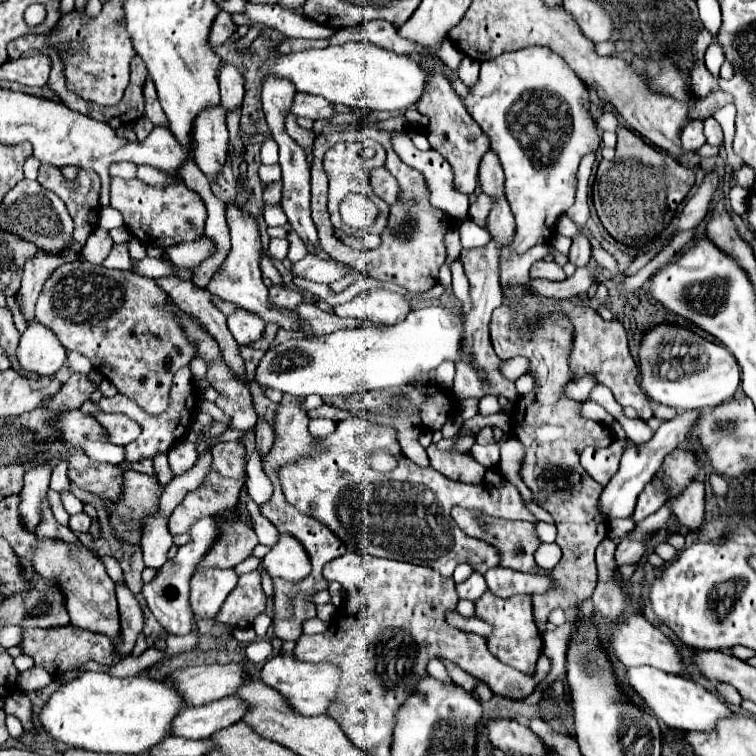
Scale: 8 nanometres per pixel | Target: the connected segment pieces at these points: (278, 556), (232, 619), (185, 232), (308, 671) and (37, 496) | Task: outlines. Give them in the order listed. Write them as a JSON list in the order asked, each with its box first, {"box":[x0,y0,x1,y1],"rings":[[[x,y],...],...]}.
[{"box":[263,534,311,582],"rings":[[[279,534],[279,540],[263,558],[263,566],[269,576],[283,578],[291,582],[301,582],[309,576],[311,562],[307,552],[301,548],[301,542],[291,534]]]},{"box":[217,572,267,628],"rings":[[[259,572],[241,574],[237,586],[219,610],[217,622],[233,628],[249,628],[253,624],[253,618],[265,610],[265,602],[267,598],[261,588]]]},{"box":[111,178,207,248],"rings":[[[111,178],[111,208],[123,214],[127,230],[141,240],[145,246],[167,248],[179,242],[195,240],[205,230],[207,210],[201,196],[189,190],[185,184],[175,184],[167,188],[153,188],[141,180]]]},{"box":[259,656,339,716],"rings":[[[273,656],[267,660],[267,664],[259,672],[261,682],[277,690],[291,706],[295,714],[303,716],[317,716],[323,714],[329,702],[333,700],[333,694],[339,686],[339,668],[333,664],[307,664],[307,662],[297,662],[293,656]]]},{"box":[19,462,53,534],"rings":[[[45,462],[41,466],[35,466],[35,468],[27,470],[25,478],[23,478],[23,490],[19,492],[19,498],[21,498],[19,516],[21,516],[21,522],[23,522],[25,530],[31,532],[31,534],[37,530],[37,526],[43,520],[41,504],[45,500],[47,488],[49,488],[51,470],[53,470],[51,462]]]}]

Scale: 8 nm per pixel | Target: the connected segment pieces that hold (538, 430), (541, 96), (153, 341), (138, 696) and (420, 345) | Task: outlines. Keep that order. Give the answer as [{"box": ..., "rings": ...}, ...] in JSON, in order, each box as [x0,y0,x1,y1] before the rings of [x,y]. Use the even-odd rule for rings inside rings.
[{"box":[491,306,613,632],"rings":[[[499,306],[493,312],[491,318],[491,342],[493,348],[497,352],[499,358],[509,360],[515,356],[527,356],[531,360],[531,374],[537,380],[537,388],[532,392],[521,396],[515,403],[515,409],[511,414],[513,423],[513,436],[525,446],[525,458],[519,470],[521,480],[529,486],[529,490],[535,490],[535,500],[539,502],[539,506],[543,506],[557,522],[557,544],[563,550],[563,558],[561,562],[553,568],[553,572],[549,574],[553,580],[557,580],[561,584],[561,590],[551,590],[543,596],[535,594],[533,596],[533,610],[535,610],[535,624],[541,632],[547,630],[547,618],[549,612],[557,606],[575,606],[577,602],[583,602],[587,598],[591,598],[593,588],[597,584],[597,570],[595,570],[595,548],[599,546],[599,542],[607,536],[607,520],[599,510],[599,496],[603,486],[597,484],[581,466],[579,466],[579,456],[587,446],[609,446],[613,442],[613,434],[609,432],[607,426],[595,422],[595,420],[587,420],[581,416],[581,402],[571,400],[565,396],[565,386],[571,382],[573,378],[573,370],[569,366],[569,354],[573,350],[573,324],[569,320],[569,316],[565,316],[563,312],[553,312],[549,314],[549,320],[539,320],[539,324],[531,324],[525,330],[515,330],[513,326],[513,308],[509,306]],[[549,322],[549,326],[555,326],[557,330],[545,330],[543,326]]]},{"box":[463,48,601,254],"rings":[[[525,48],[481,62],[479,82],[463,102],[473,120],[489,136],[491,148],[501,160],[505,170],[505,194],[515,216],[515,238],[511,250],[515,254],[525,254],[531,246],[547,242],[551,232],[555,232],[557,218],[575,202],[577,166],[581,156],[599,148],[601,138],[589,114],[587,88],[573,70],[569,70],[565,60],[549,48]]]},{"box":[35,260,195,416],"rings":[[[75,260],[59,266],[45,280],[43,290],[37,298],[35,320],[59,334],[59,340],[67,350],[75,350],[89,358],[93,368],[109,382],[113,382],[119,394],[133,400],[147,414],[159,416],[169,408],[169,390],[173,374],[181,366],[187,366],[195,356],[195,350],[189,344],[185,332],[181,330],[181,324],[171,304],[173,302],[167,292],[163,292],[157,282],[153,282],[153,278],[125,270],[109,270],[85,260]]]},{"box":[39,672,185,754],"rings":[[[83,672],[79,678],[63,684],[39,712],[41,728],[57,742],[65,742],[71,748],[91,750],[97,754],[147,754],[151,746],[171,736],[173,716],[185,708],[181,696],[165,682],[153,680],[145,674],[131,678],[115,678],[105,672]]]},{"box":[255,306,463,396],"rings":[[[429,306],[423,310],[411,310],[403,322],[385,328],[373,326],[359,326],[351,330],[339,330],[337,334],[329,334],[323,338],[301,338],[301,340],[287,340],[283,344],[271,346],[255,368],[255,382],[263,390],[281,390],[283,394],[291,396],[349,396],[355,392],[365,390],[379,390],[379,388],[395,388],[403,384],[411,384],[415,374],[429,372],[437,368],[445,360],[457,362],[459,348],[461,348],[461,326],[463,320],[455,316],[451,310],[443,306]]]}]

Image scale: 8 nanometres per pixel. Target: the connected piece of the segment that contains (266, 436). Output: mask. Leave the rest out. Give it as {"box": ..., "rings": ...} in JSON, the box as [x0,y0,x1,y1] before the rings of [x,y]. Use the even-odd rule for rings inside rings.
{"box":[255,416,275,456],"rings":[[[257,416],[257,424],[255,424],[255,440],[257,440],[257,448],[261,450],[263,456],[271,450],[273,438],[275,438],[275,432],[273,432],[271,424],[269,424],[263,416]]]}

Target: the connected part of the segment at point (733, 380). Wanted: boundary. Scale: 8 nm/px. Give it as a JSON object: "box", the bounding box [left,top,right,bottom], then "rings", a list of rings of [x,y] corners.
{"box":[639,324,741,410],"rings":[[[661,324],[651,328],[641,340],[639,362],[641,388],[645,394],[653,402],[677,410],[703,410],[729,402],[741,384],[739,364],[725,346],[713,344],[679,326]]]}

